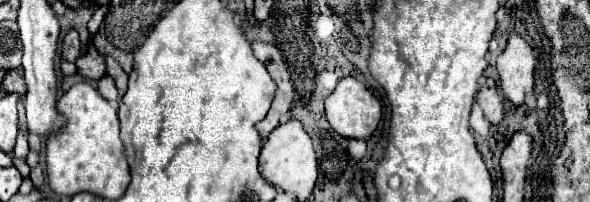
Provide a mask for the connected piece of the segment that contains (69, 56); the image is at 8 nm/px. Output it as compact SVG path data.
M68 30L62 40L62 58L68 62L74 62L80 56L80 40L76 30Z

